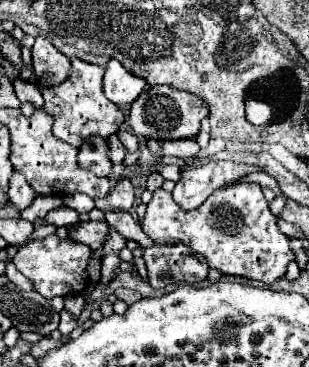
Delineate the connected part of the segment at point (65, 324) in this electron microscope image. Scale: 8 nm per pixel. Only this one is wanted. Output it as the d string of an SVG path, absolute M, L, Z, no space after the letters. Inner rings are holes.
M66 309L60 311L60 333L62 333L62 341L68 341L70 339L70 331L76 327L76 317L72 313L68 313Z

